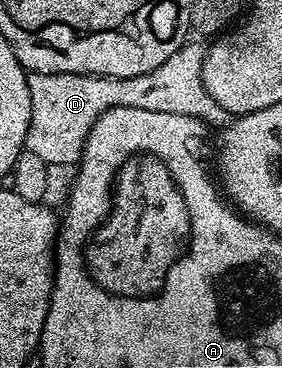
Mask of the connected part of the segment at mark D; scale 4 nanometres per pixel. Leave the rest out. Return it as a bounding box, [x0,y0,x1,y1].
[26,41,228,168]

